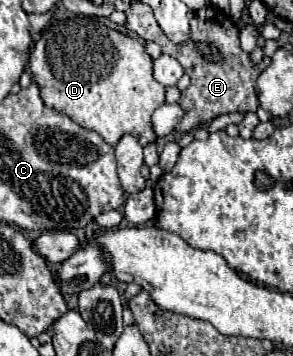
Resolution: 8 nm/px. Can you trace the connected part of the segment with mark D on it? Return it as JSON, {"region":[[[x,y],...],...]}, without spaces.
{"region":[[[89,16],[57,20],[35,42],[29,68],[49,108],[97,132],[107,144],[115,146],[125,134],[137,136],[143,146],[155,142],[151,114],[165,102],[165,86],[153,78],[151,56],[139,40],[111,30]]]}

